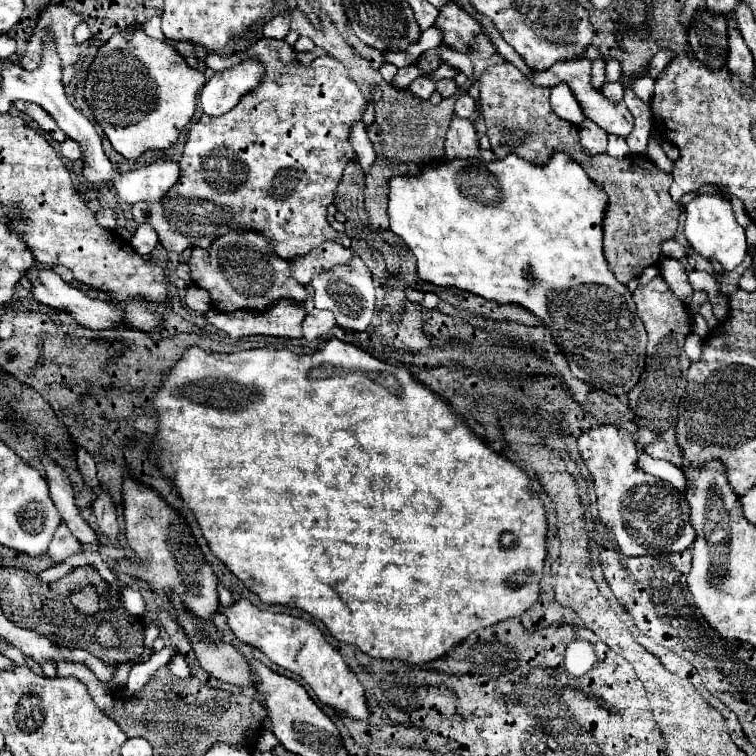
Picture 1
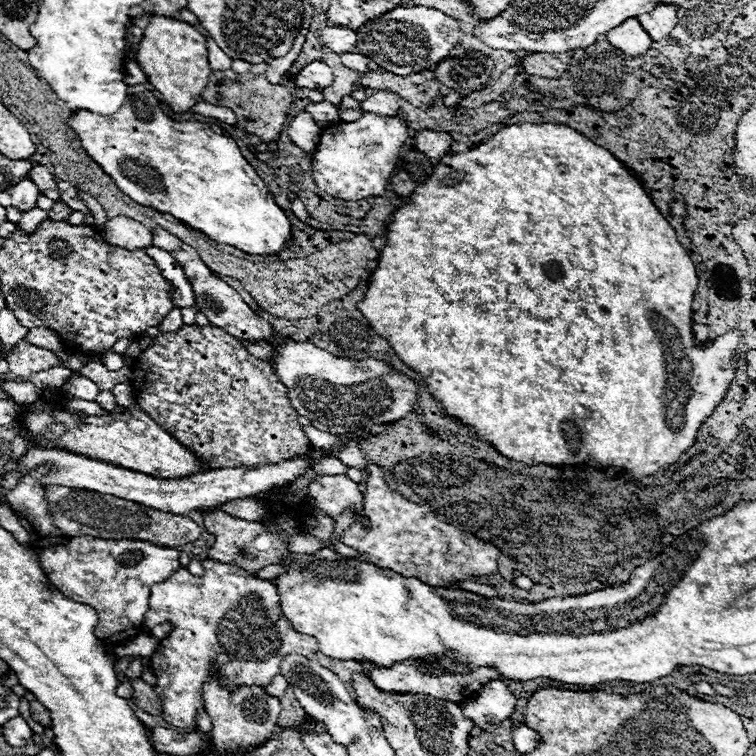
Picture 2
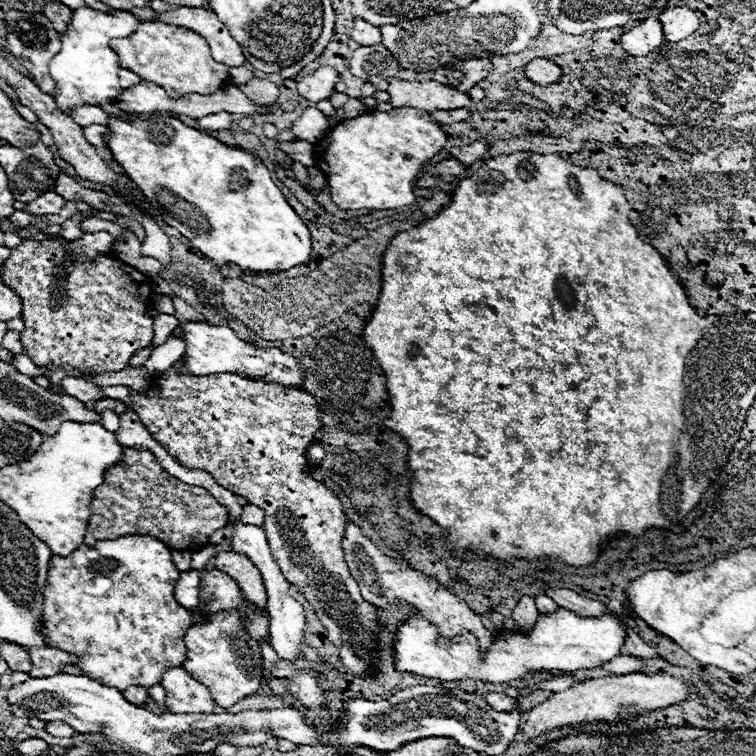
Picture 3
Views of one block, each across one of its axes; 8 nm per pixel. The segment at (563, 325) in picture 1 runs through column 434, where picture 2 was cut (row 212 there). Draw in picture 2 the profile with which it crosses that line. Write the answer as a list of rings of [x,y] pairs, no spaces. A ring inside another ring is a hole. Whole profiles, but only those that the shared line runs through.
[[[128,86],[128,98],[116,114],[100,116],[80,110],[72,116],[70,126],[76,130],[86,154],[138,204],[172,214],[218,244],[230,244],[246,254],[278,254],[292,242],[292,224],[286,212],[274,202],[270,190],[242,156],[236,142],[216,124],[176,122],[168,118],[160,108],[158,98],[144,86]]]

